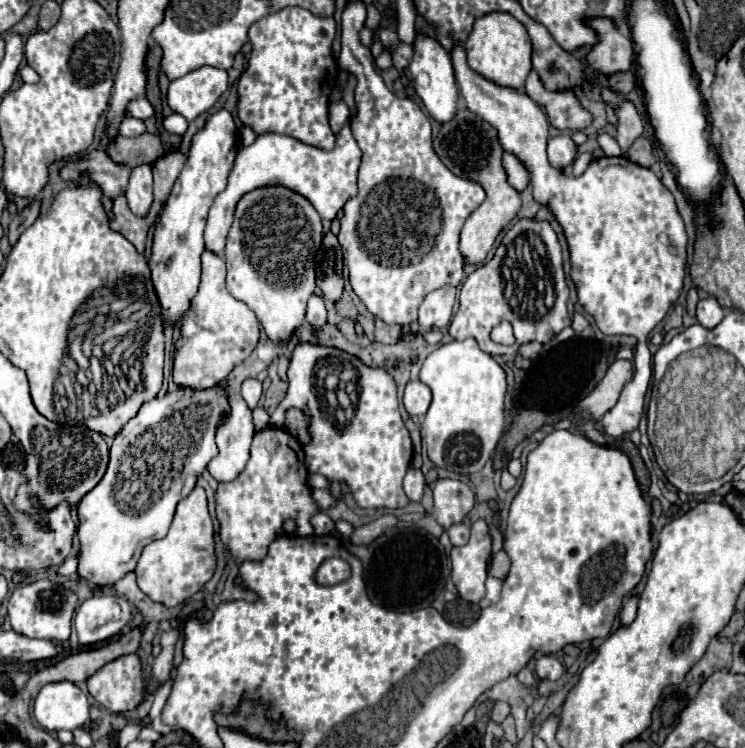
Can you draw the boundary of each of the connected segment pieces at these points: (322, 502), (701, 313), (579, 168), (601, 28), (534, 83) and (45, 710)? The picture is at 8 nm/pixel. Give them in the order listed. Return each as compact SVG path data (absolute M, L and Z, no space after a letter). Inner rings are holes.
M327 489L312 490L312 497L317 505L326 510L336 504L336 499L329 493Z
M714 297L702 299L696 309L696 319L706 329L714 329L724 319L724 309L718 305L718 301Z
M582 153L576 157L574 164L573 164L573 174L574 176L581 175L591 161L594 159L594 156L591 153Z
M590 19L588 23L598 31L600 37L600 43L596 43L588 55L590 67L602 75L628 71L634 59L630 35L620 33L618 25L610 19Z
M534 71L526 79L526 95L532 97L532 101L536 101L540 107L544 107L550 125L556 129L560 129L562 125L562 129L578 131L586 129L592 123L592 115L578 103L572 91L546 91Z
M48 683L34 699L34 717L46 731L74 731L90 721L90 703L74 683Z

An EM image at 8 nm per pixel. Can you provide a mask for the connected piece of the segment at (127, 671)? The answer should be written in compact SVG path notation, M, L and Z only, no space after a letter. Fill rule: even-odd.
M138 655L118 657L86 683L90 695L110 711L134 711L144 697L144 677Z

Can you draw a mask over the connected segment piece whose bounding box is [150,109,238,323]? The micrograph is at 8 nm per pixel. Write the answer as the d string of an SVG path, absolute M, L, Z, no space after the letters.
M228 109L212 113L206 125L192 137L190 151L182 173L178 175L170 197L160 213L158 225L154 229L154 245L150 255L152 283L164 317L170 323L182 319L188 309L190 299L196 295L200 283L200 255L204 251L204 227L212 201L220 191L226 189L226 179L232 169L238 151L238 131L236 121Z

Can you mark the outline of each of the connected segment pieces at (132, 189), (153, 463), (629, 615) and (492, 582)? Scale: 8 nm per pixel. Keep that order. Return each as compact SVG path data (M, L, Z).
M140 165L132 169L132 177L128 183L128 207L136 217L146 217L148 209L152 207L154 193L152 193L152 169L148 165Z
M222 385L212 389L176 389L164 397L146 401L136 417L132 417L122 431L114 437L110 447L110 465L104 479L80 501L78 505L78 539L80 539L80 561L78 575L98 587L112 585L126 573L134 571L142 547L154 541L158 531L166 531L172 523L178 501L182 501L196 485L196 479L206 471L208 461L218 453L214 443L216 425L228 413L228 393Z
M632 595L632 597L624 603L624 607L622 607L622 617L620 617L624 625L628 625L628 623L634 621L634 617L636 617L636 605L638 605L638 595Z
M488 577L486 579L486 597L480 601L480 607L494 605L500 599L500 591L502 591L502 581L496 577Z

